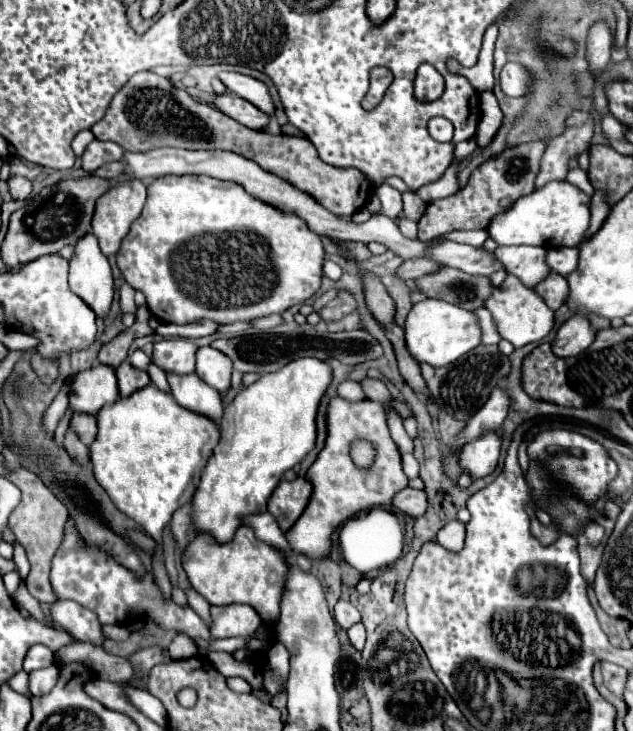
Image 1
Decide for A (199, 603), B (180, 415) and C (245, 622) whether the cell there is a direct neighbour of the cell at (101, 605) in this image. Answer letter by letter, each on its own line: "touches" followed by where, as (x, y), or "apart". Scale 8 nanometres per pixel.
A: touches (199, 614)
B: touches (159, 587)
C: touches (209, 633)

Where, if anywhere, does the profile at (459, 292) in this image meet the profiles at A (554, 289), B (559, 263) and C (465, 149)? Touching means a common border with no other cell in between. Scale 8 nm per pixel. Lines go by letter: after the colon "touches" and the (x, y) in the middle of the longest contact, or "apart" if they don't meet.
A: apart
B: apart
C: apart

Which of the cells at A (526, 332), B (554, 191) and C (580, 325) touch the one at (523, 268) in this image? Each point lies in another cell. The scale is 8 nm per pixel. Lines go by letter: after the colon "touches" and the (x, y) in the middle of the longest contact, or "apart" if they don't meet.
A: touches (520, 280)
B: touches (524, 244)
C: apart

